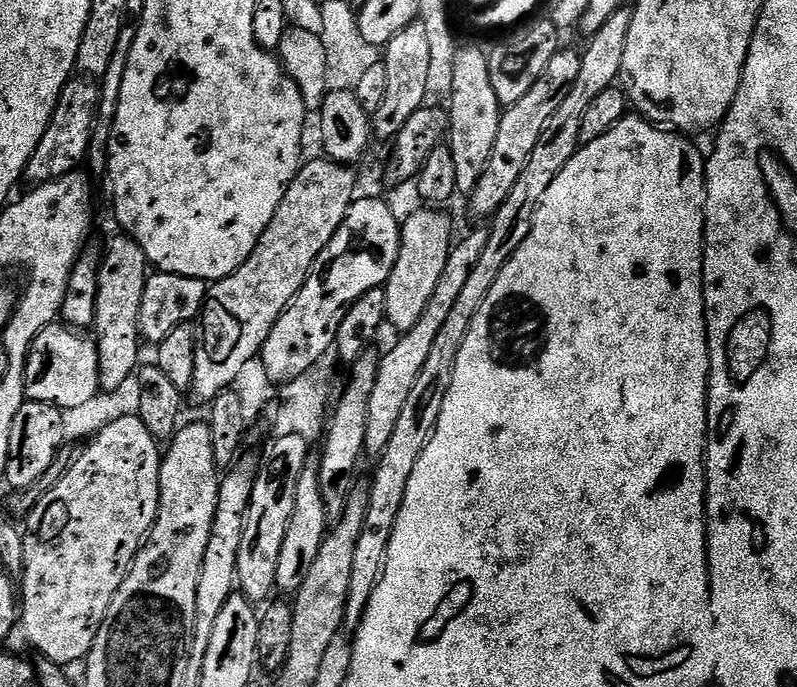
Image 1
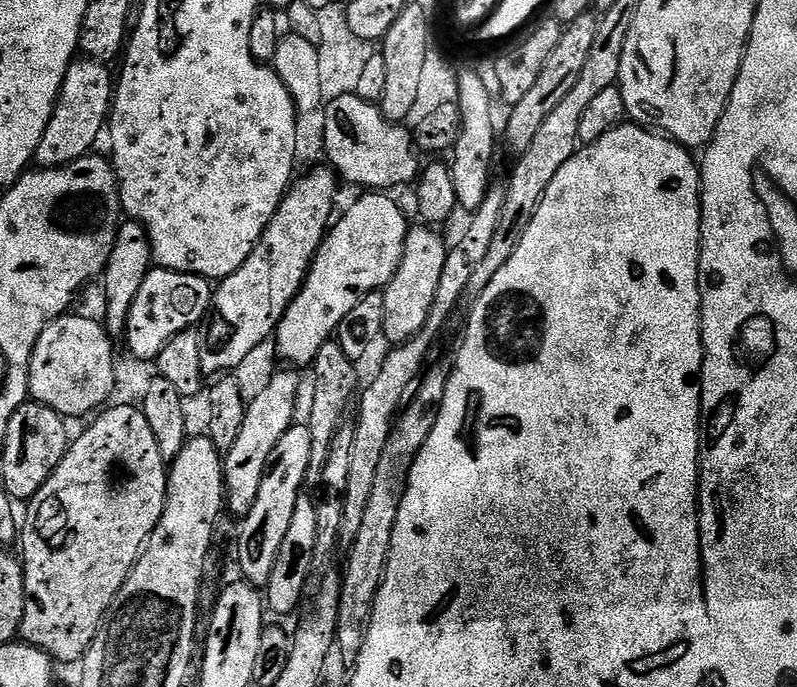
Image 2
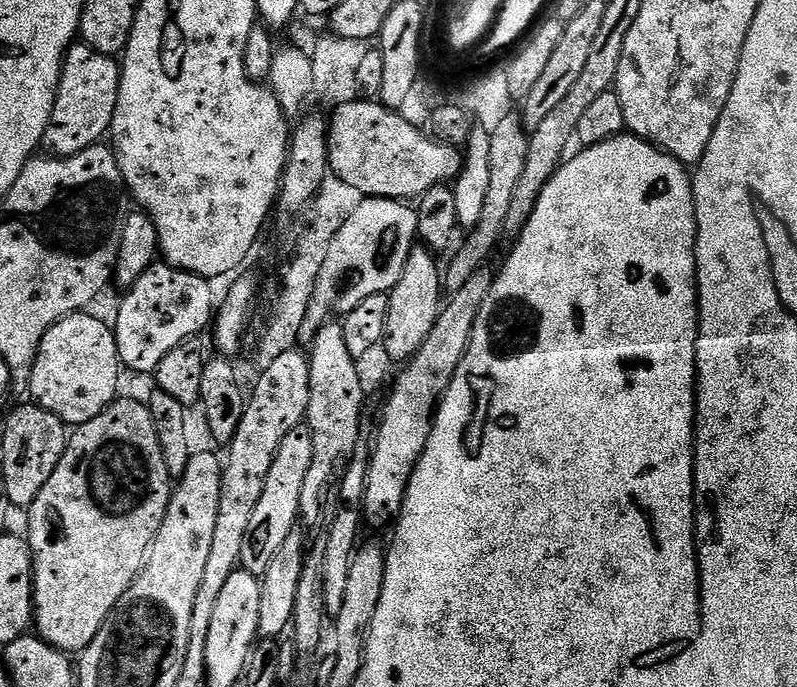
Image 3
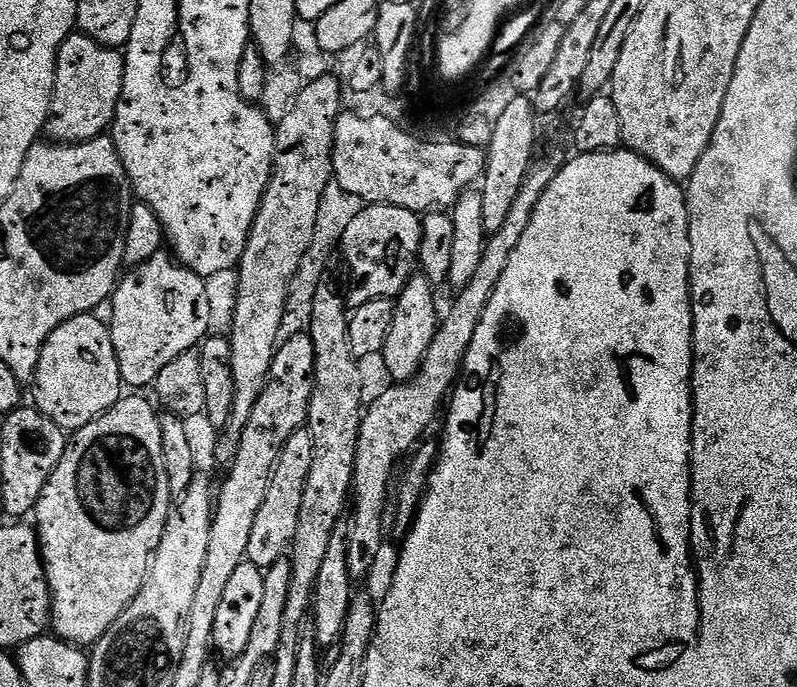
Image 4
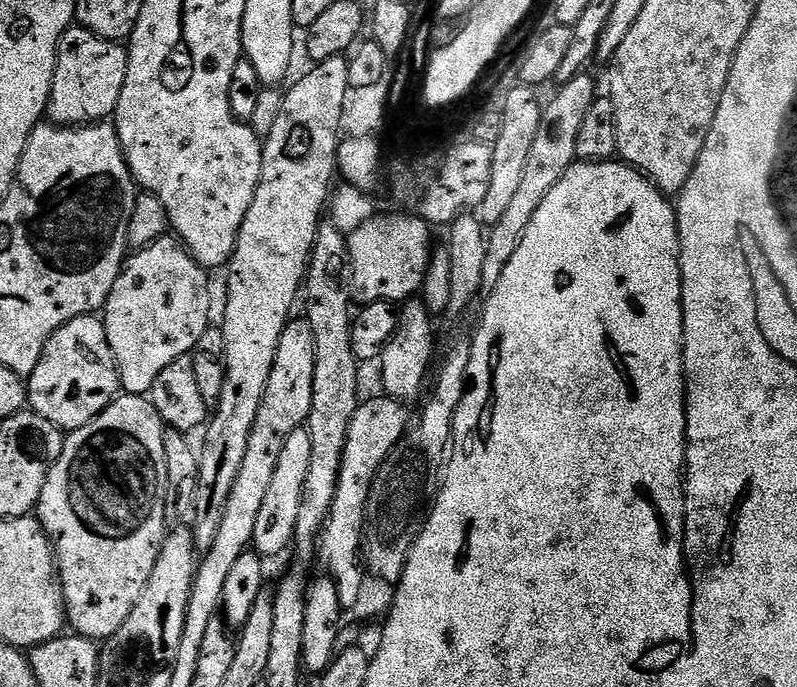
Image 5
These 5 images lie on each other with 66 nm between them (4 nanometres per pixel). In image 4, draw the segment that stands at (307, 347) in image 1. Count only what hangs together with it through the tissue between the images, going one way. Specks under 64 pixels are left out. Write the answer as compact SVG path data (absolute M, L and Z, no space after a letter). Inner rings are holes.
M370 204L361 210L354 222L350 222L350 226L346 226L342 241L344 260L348 263L353 278L360 280L352 292L352 300L350 296L352 308L362 306L374 298L392 300L399 296L418 268L420 221L421 217L417 213L405 208Z

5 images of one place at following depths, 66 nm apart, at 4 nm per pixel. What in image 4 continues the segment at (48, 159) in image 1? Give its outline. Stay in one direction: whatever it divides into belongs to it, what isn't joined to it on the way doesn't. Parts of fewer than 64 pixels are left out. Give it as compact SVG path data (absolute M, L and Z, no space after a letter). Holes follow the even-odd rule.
M83 34L67 36L56 55L56 85L50 102L46 136L57 144L81 144L105 135L116 117L124 81L124 57L115 48L107 48Z

